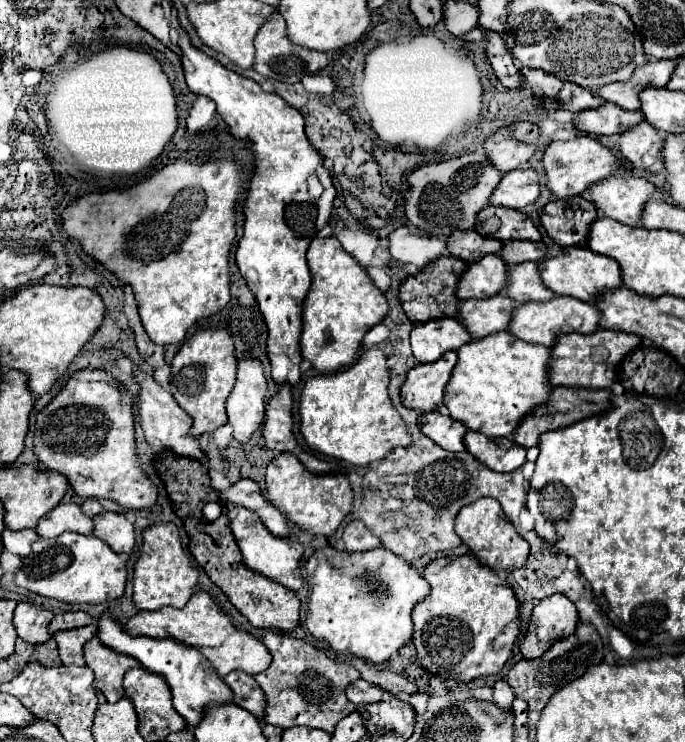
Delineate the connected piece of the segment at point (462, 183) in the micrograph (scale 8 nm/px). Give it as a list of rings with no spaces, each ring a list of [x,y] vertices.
[[[482,151],[418,167],[408,175],[406,217],[430,235],[448,237],[452,231],[476,229],[478,211],[490,205],[490,195],[498,187],[502,175],[502,171],[496,171],[496,167],[488,163],[488,155]]]

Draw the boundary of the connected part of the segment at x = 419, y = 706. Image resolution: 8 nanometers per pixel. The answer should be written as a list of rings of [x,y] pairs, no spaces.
[[[412,693],[412,695],[408,695],[408,701],[410,701],[410,705],[414,707],[414,711],[416,711],[418,715],[424,715],[424,711],[426,711],[426,703],[428,703],[428,695]]]

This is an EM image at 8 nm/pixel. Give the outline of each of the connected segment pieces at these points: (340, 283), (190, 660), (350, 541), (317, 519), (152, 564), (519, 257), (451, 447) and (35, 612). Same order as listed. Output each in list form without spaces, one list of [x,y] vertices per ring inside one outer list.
[[[314,237],[306,257],[312,273],[312,287],[304,299],[302,357],[322,373],[338,373],[352,365],[364,335],[386,317],[388,301],[374,285],[368,271],[342,249],[336,237]]]
[[[104,613],[98,619],[98,639],[102,645],[110,647],[116,653],[130,655],[142,663],[142,667],[150,673],[160,675],[166,679],[170,691],[172,691],[172,701],[174,709],[188,721],[188,725],[196,725],[202,717],[202,707],[212,703],[212,701],[232,701],[232,691],[230,687],[216,675],[216,669],[196,651],[196,647],[188,647],[182,643],[176,643],[174,639],[154,639],[154,637],[134,637],[130,635],[110,613]]]
[[[350,521],[344,527],[342,541],[346,545],[346,551],[370,551],[382,547],[382,543],[364,527],[362,521]]]
[[[292,453],[276,455],[266,469],[268,499],[288,515],[288,519],[314,535],[334,535],[344,517],[350,513],[352,487],[344,473],[316,475],[310,473]]]
[[[174,523],[152,525],[142,533],[142,551],[134,565],[134,605],[138,609],[156,611],[166,605],[182,609],[194,593],[198,583],[198,569],[190,563],[190,557],[182,549],[182,539]]]
[[[508,241],[502,247],[502,259],[512,267],[524,261],[546,259],[546,245],[534,241]]]
[[[438,411],[424,413],[418,421],[424,435],[428,435],[434,443],[438,443],[446,451],[466,451],[464,435],[466,427],[460,421],[452,421],[448,415]]]
[[[18,603],[14,611],[14,625],[18,631],[18,637],[22,637],[28,643],[44,643],[52,637],[48,631],[48,623],[52,621],[54,613],[40,609],[30,603]]]

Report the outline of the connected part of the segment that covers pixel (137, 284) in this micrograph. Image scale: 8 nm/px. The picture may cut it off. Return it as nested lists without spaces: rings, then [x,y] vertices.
[[[184,159],[168,163],[152,177],[124,189],[122,193],[90,193],[62,213],[62,227],[80,241],[84,251],[110,269],[120,281],[132,285],[142,325],[158,345],[180,343],[186,331],[204,317],[210,317],[230,301],[228,255],[236,237],[236,201],[246,181],[238,161],[216,159],[194,165]]]

